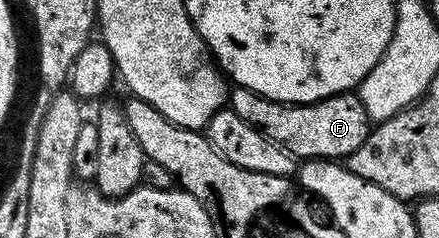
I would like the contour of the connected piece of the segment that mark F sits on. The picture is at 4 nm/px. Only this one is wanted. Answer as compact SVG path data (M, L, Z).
M232 87L229 92L229 107L241 118L241 122L249 122L253 130L265 134L277 146L281 146L290 156L304 160L334 160L346 158L353 154L365 142L369 131L369 121L363 103L354 91L338 92L324 100L312 104L283 104L280 100L270 100L248 88Z

